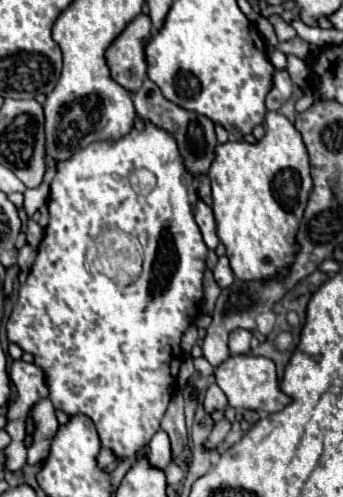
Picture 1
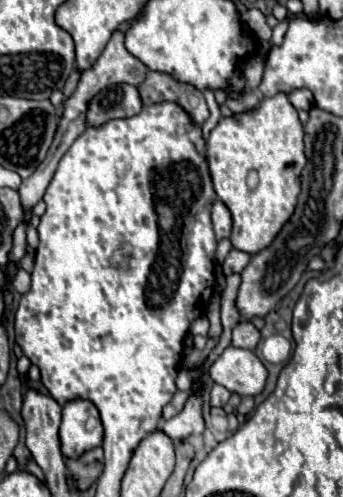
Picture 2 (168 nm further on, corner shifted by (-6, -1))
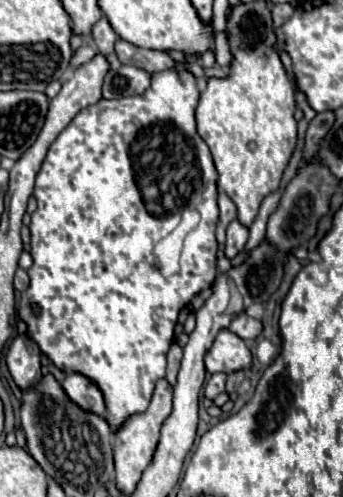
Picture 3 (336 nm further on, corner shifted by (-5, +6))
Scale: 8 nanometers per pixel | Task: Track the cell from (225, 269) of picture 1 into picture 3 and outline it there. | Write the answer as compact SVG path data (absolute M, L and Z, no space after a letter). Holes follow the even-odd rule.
M232 221L226 231L226 249L224 249L226 257L234 259L236 253L244 249L246 241L248 241L248 229L244 225L240 225L238 221Z

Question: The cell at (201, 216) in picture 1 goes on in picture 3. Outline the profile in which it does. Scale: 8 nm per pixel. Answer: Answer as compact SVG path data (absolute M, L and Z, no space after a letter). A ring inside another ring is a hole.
M220 193L218 195L218 207L220 207L220 221L218 221L216 237L218 237L218 243L224 243L226 227L236 219L236 205L230 201L230 197L226 197L226 193Z

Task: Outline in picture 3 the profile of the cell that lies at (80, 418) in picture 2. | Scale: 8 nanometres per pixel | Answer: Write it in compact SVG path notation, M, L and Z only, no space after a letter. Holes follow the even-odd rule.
M68 373L62 383L62 389L70 397L70 401L76 403L80 409L90 411L98 417L106 415L106 405L104 405L100 389L92 381L86 381L86 377L78 373Z

